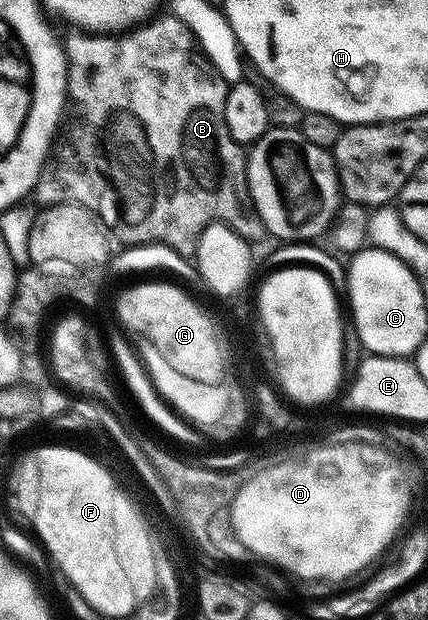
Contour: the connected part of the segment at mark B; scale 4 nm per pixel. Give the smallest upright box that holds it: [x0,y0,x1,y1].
[33,16,265,260]

